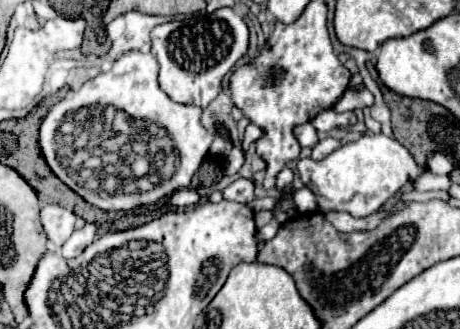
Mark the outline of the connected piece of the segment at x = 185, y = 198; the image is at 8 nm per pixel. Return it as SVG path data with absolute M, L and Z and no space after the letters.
M185 188L185 190L177 190L177 192L171 196L169 204L171 204L171 206L177 206L177 208L185 208L185 206L193 206L193 204L197 204L199 200L201 200L201 196L199 196L197 190L193 190L193 188Z

